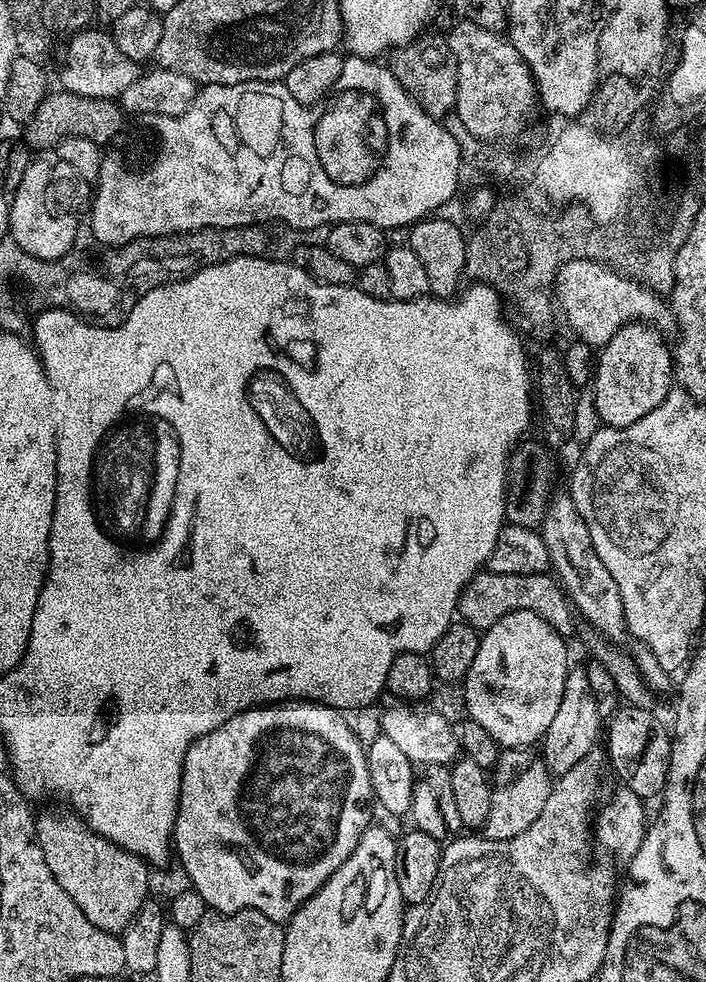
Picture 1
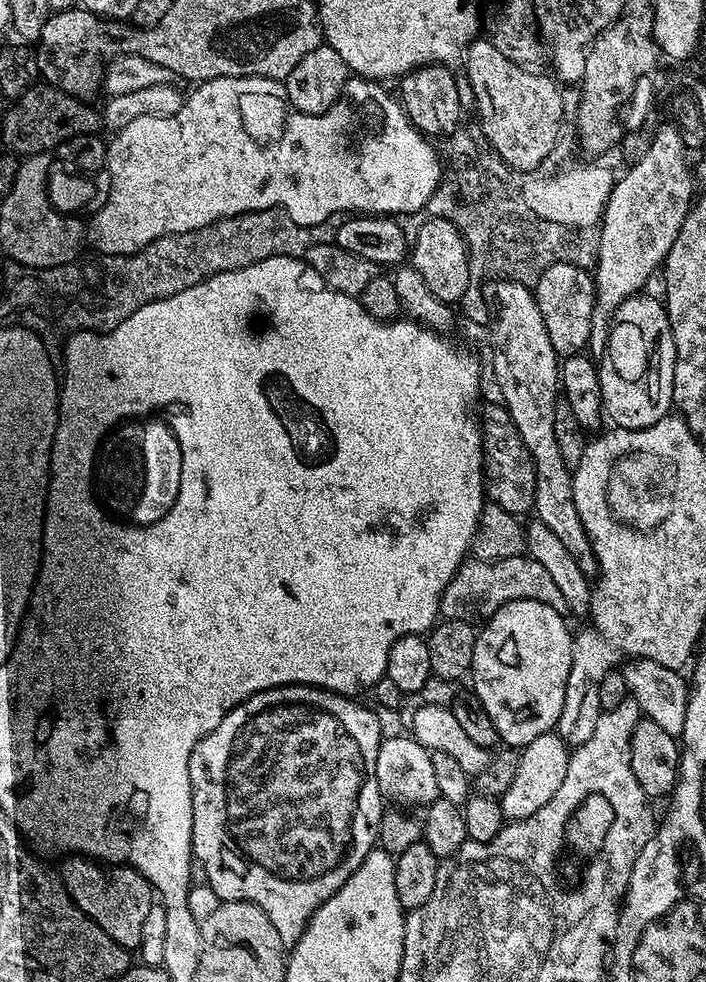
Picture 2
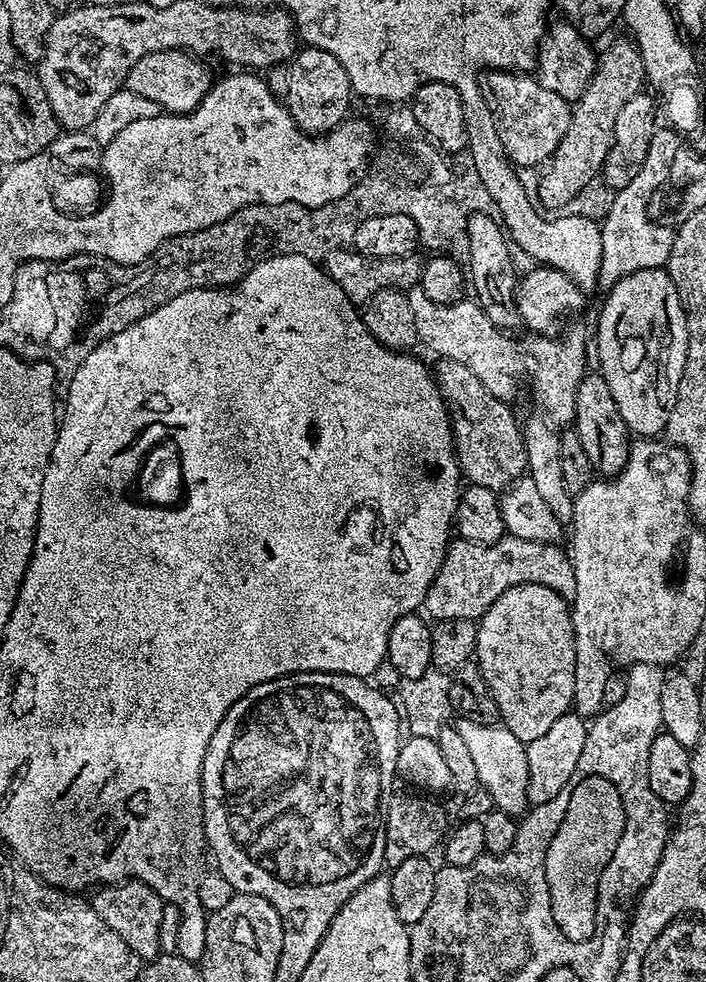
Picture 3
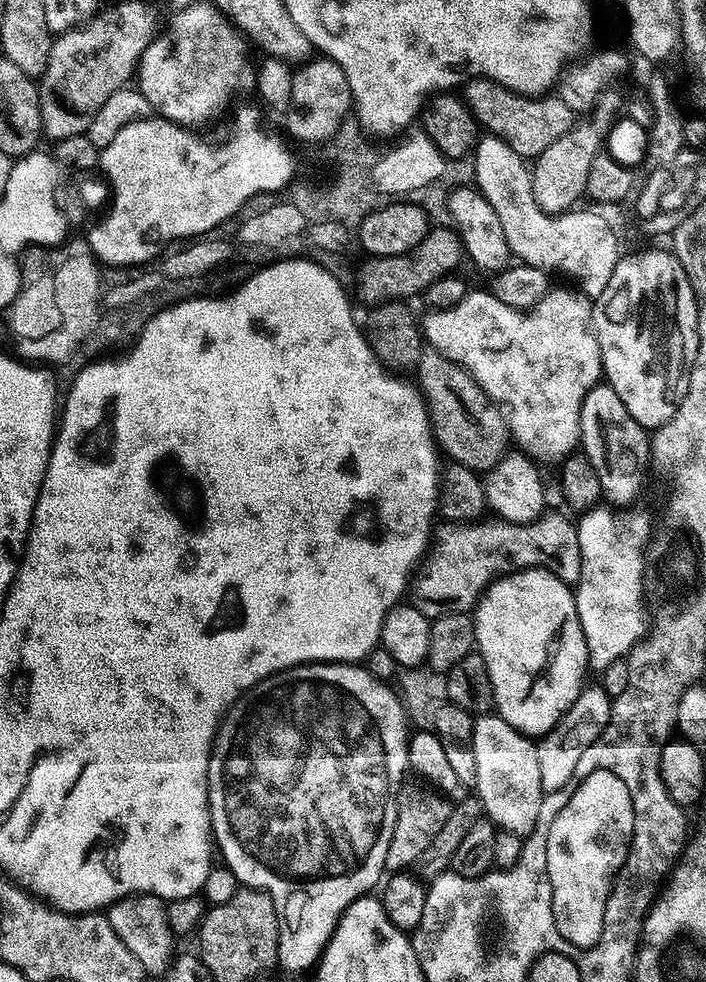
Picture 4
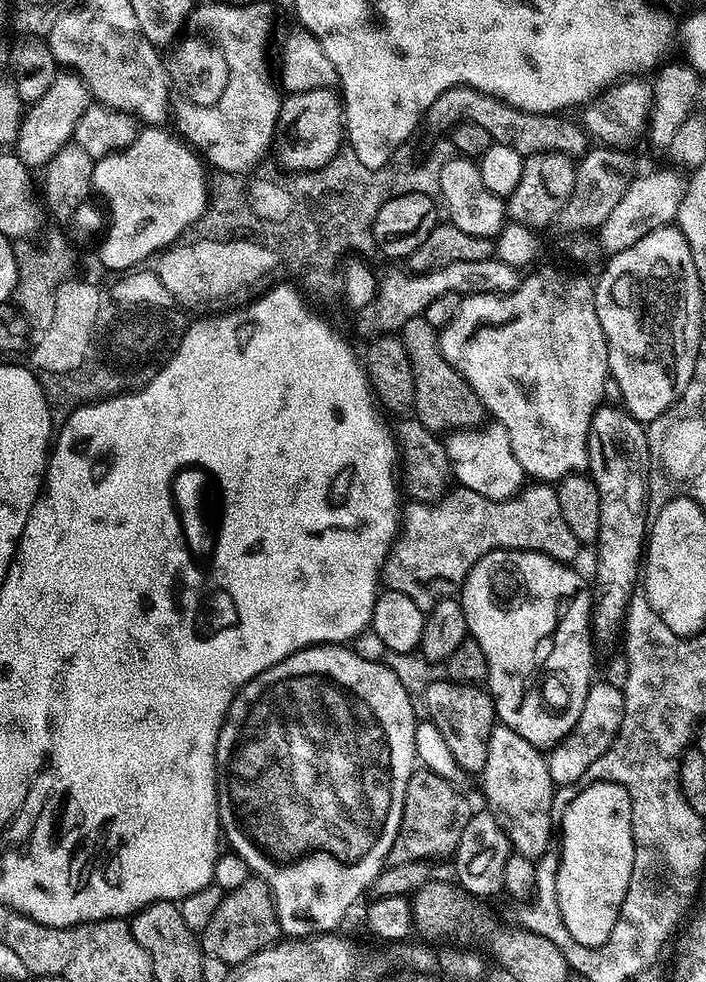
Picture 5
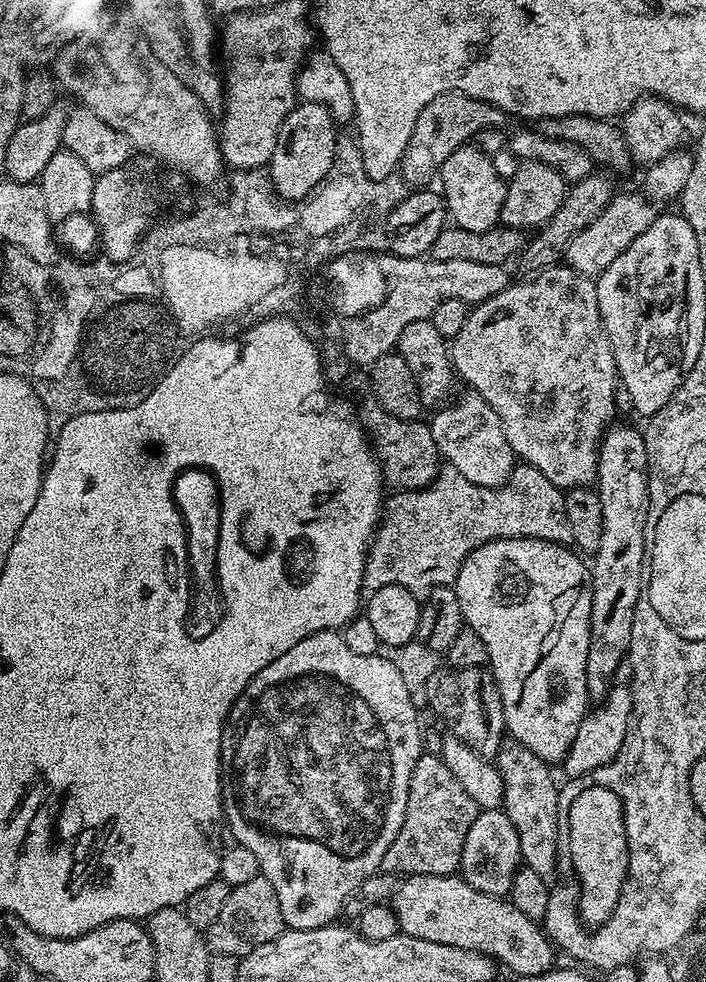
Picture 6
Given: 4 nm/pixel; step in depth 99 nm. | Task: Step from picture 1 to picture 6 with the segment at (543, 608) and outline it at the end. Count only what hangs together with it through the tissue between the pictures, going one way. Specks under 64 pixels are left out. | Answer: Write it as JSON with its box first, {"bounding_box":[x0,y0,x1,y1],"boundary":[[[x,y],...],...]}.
{"bounding_box":[364,463,574,598],"boundary":[[[517,463],[511,479],[499,488],[475,485],[456,468],[444,466],[429,487],[418,488],[415,492],[396,490],[391,495],[383,505],[382,519],[368,546],[364,567],[364,587],[368,590],[382,586],[406,586],[410,594],[421,598],[429,596],[435,588],[455,585],[458,570],[462,570],[462,562],[466,562],[466,558],[478,546],[491,540],[534,538],[565,546],[573,543],[574,533],[566,516],[565,493],[552,484],[541,470],[528,463]]]}

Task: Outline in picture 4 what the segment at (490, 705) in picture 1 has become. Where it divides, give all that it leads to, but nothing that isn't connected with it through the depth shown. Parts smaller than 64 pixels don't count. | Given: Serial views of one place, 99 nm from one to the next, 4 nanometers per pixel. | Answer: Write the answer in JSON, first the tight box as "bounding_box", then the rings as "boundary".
{"bounding_box":[474,568,590,736],"boundary":[[[522,568],[501,574],[484,589],[476,601],[474,619],[476,648],[490,674],[495,711],[524,736],[544,736],[566,714],[566,710],[574,706],[580,689],[586,684],[584,675],[590,672],[586,638],[578,622],[573,589],[546,568]]]}

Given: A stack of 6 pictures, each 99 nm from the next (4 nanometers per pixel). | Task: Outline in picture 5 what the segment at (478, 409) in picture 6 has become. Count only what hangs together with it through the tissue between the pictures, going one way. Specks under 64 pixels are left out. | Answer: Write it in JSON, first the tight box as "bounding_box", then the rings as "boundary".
{"bounding_box":[446,422,526,501],"boundary":[[[494,422],[471,434],[451,435],[446,447],[453,477],[461,487],[474,490],[492,501],[511,500],[523,489],[526,475],[510,448],[510,436],[502,425]]]}

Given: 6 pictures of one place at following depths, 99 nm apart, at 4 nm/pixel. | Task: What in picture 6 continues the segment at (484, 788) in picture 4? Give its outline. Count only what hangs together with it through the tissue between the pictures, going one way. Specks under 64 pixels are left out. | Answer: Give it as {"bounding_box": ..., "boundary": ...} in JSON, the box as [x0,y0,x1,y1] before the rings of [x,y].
{"bounding_box":[498,746,562,878],"boundary":[[[519,746],[508,747],[501,747],[498,757],[500,774],[504,777],[502,811],[514,822],[514,830],[518,830],[521,861],[548,878],[558,868],[556,840],[562,836],[558,784],[552,781],[549,765],[542,758]]]}

